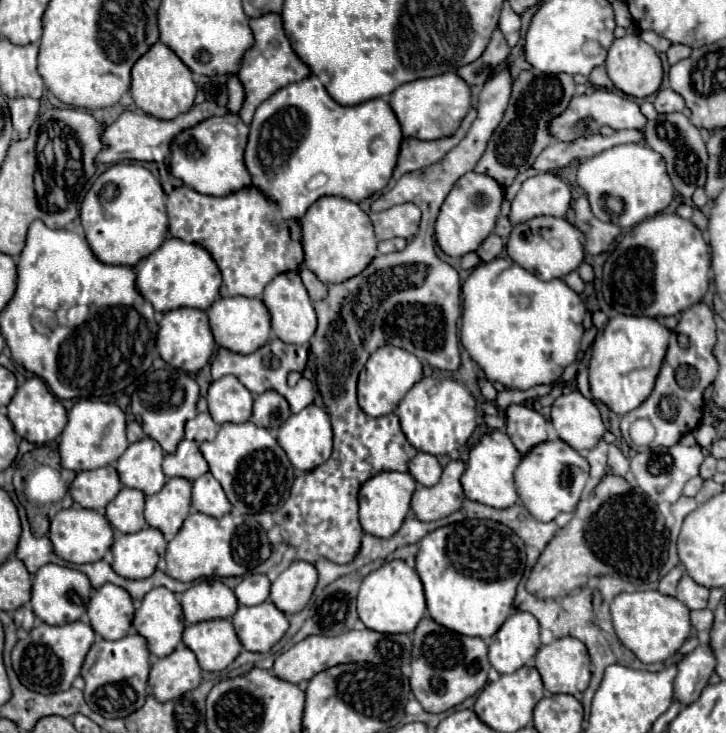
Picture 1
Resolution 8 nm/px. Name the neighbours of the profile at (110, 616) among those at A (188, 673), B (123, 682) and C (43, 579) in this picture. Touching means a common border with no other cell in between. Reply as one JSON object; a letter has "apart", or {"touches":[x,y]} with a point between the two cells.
{"A":"apart","B":{"touches":[111,640]},"C":{"touches":[87,604]}}

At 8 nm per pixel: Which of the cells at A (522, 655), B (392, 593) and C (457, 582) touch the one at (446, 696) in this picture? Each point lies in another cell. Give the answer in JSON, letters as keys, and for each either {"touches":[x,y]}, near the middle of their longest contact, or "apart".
{"A":{"touches":[487,654]},"B":{"touches":[417,624]},"C":{"touches":[454,630]}}

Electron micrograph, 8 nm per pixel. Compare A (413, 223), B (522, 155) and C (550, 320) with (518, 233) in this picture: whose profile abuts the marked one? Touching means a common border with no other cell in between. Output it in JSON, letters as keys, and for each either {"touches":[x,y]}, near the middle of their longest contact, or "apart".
{"A":"apart","B":"apart","C":{"touches":[530,270]}}

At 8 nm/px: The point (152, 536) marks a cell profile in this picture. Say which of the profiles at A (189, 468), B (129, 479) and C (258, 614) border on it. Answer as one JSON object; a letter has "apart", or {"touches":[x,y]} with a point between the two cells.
{"A":"apart","B":"apart","C":"apart"}

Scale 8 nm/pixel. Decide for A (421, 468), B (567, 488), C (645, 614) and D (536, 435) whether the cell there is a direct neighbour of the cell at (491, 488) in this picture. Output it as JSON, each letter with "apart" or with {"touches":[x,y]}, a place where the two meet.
{"A":"apart","B":{"touches":[513,476]},"C":"apart","D":{"touches":[514,445]}}

